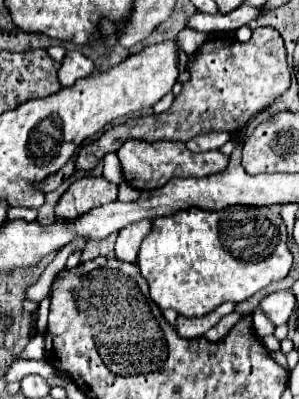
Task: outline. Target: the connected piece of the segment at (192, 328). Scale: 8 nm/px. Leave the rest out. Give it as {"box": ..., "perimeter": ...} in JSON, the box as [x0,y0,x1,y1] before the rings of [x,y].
{"box":[176,302,236,338],"perimeter":[[[228,302],[228,304],[222,304],[220,308],[212,310],[208,316],[202,316],[202,318],[186,318],[186,316],[178,316],[176,318],[176,332],[182,336],[182,338],[202,338],[206,334],[206,330],[210,330],[222,316],[230,314],[234,310],[236,304]]]}

